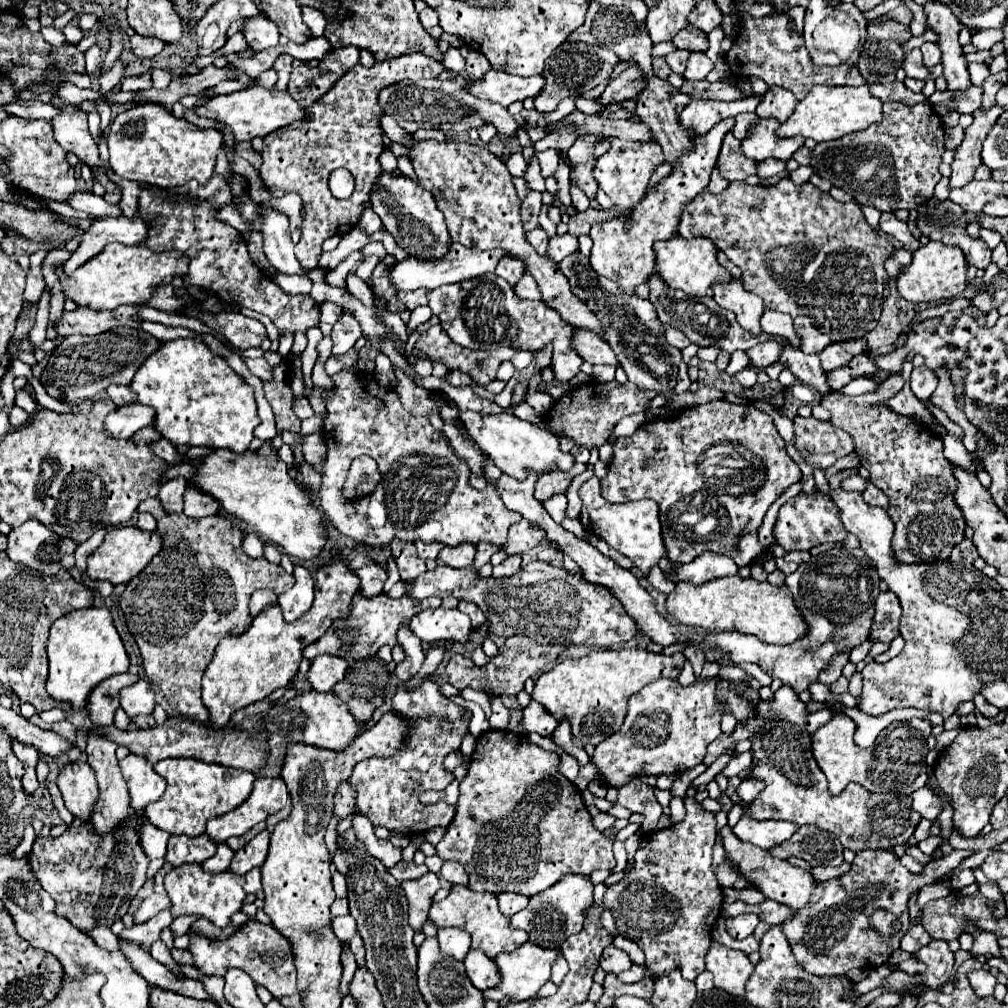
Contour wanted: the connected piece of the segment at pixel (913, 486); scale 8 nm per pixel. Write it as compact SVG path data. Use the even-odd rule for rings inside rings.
M899 373L889 375L875 393L847 397L837 391L827 393L823 397L821 407L831 413L831 423L845 429L855 441L855 453L859 463L871 473L871 481L881 487L889 497L889 517L895 523L893 551L901 563L935 563L949 559L949 553L957 543L965 539L967 521L963 521L963 513L959 513L959 505L955 505L955 477L951 477L951 461L943 455L943 441L939 435L931 433L929 427L913 417L903 417L891 411L885 401L897 395L903 387L903 377Z

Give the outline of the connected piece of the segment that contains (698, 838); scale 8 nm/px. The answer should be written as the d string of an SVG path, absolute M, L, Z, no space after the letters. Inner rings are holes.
M689 797L685 809L687 817L681 823L643 835L633 871L607 887L605 909L613 913L619 935L637 941L653 973L681 969L683 977L693 981L705 971L705 955L711 947L711 929L721 915L723 893L711 871L715 817Z

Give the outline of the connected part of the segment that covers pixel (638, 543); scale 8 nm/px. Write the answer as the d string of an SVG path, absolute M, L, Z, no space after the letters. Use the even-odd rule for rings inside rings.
M591 477L579 489L579 495L581 495L581 501L583 501L583 509L581 509L581 515L579 515L581 525L585 527L585 531L605 539L613 549L617 549L619 553L629 557L633 561L633 565L643 573L643 577L647 577L649 571L659 563L659 559L665 557L665 551L667 551L665 545L663 545L663 535L661 535L659 507L651 499L613 505L613 503L605 501L599 485L601 485L599 479Z

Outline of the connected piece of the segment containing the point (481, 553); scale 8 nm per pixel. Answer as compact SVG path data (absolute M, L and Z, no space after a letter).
M479 543L479 545L477 545L477 557L475 557L475 561L473 561L473 567L479 569L479 567L483 567L485 563L489 563L491 555L497 553L499 549L501 549L501 547L499 547L499 545L493 545L493 543Z

